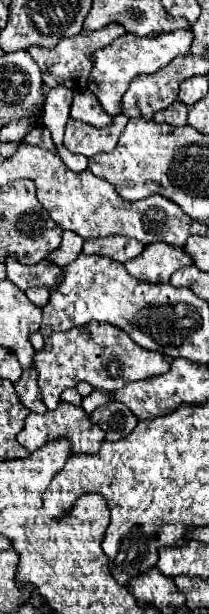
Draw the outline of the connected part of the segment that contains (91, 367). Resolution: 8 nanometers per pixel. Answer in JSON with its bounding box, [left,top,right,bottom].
[34,321,170,411]

